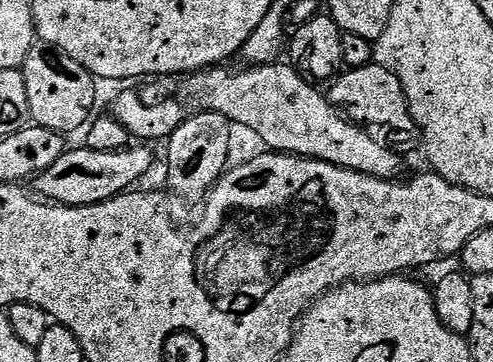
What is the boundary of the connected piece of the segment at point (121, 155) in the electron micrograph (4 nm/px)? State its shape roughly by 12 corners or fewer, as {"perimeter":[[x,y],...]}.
{"perimeter":[[149,146],[70,147],[35,178],[55,204],[102,204],[153,168]]}

